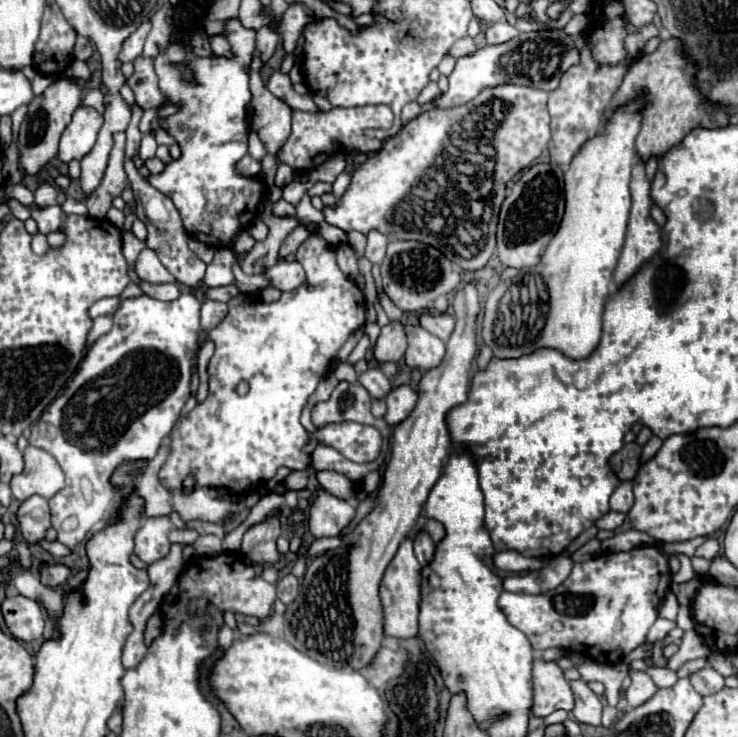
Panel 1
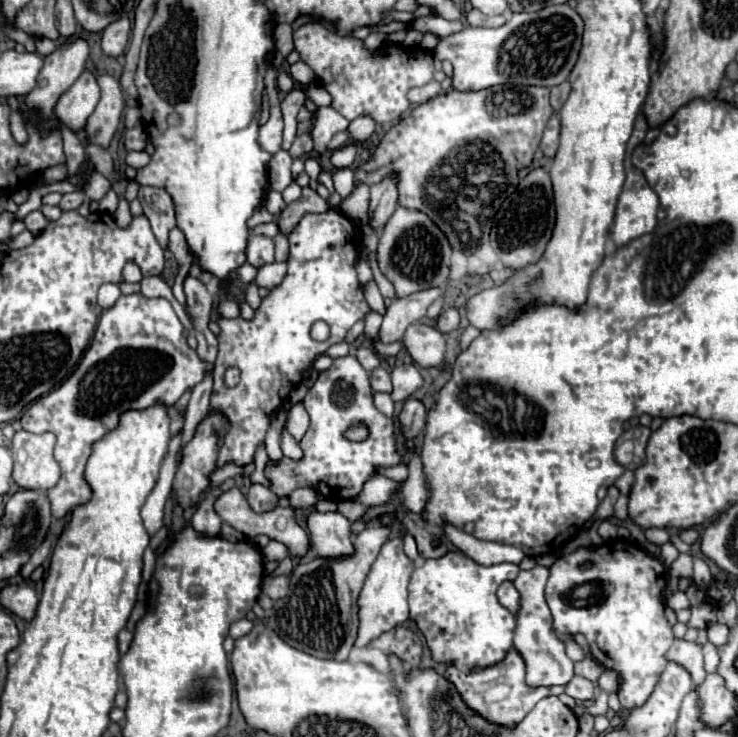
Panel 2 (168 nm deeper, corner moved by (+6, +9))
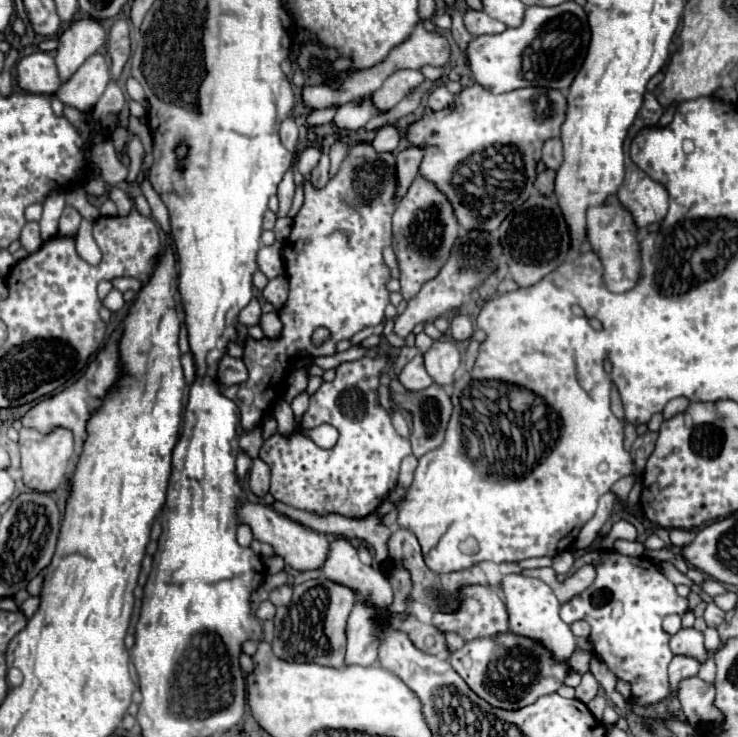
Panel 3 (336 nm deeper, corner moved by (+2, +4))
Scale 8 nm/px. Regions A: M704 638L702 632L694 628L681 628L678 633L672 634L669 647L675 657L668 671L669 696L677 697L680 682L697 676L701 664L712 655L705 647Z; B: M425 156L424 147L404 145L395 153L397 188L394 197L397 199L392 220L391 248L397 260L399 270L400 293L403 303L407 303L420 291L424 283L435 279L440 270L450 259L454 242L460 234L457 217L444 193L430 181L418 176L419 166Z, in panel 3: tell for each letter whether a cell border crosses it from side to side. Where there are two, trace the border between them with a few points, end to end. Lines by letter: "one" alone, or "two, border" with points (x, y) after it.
A: two, border (674, 655), (692, 656), (700, 664)
B: two, border (417, 175), (405, 193), (397, 200)

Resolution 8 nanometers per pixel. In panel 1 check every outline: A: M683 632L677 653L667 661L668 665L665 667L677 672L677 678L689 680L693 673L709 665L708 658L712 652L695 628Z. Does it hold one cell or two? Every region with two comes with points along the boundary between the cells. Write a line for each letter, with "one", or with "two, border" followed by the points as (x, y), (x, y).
A: two, border (707, 659), (701, 657), (686, 660), (677, 671)

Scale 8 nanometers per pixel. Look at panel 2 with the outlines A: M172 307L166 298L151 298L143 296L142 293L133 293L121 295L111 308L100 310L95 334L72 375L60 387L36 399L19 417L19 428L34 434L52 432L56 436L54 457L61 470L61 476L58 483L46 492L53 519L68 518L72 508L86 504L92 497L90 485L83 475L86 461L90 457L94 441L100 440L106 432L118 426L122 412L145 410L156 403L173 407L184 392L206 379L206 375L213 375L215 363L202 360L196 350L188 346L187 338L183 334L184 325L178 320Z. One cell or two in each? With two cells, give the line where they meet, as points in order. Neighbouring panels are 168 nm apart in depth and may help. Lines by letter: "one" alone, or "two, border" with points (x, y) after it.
A: one

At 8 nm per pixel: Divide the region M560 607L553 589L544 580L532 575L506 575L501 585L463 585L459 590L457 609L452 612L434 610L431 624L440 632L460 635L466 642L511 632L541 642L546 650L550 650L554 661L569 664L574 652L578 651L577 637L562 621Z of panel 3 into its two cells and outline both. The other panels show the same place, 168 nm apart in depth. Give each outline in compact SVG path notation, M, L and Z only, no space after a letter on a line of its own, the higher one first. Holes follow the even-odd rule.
M506 575L502 579L503 601L509 615L509 632L541 642L546 650L550 650L552 658L558 663L569 664L574 652L577 652L577 637L571 628L562 621L559 609L561 603L554 591L544 580L532 575Z
M463 585L459 590L459 603L452 612L434 610L431 624L443 633L456 633L464 641L498 637L509 632L509 615L501 594L501 585Z

